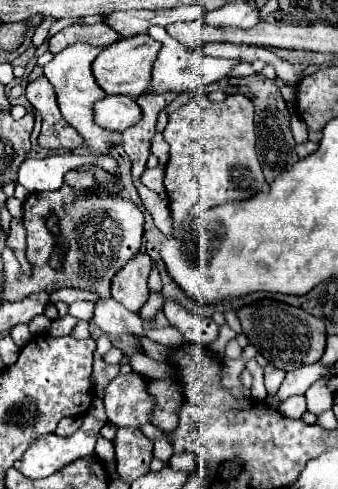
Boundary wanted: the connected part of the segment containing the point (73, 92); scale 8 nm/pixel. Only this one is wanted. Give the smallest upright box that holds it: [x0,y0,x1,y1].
[44,44,120,154]

